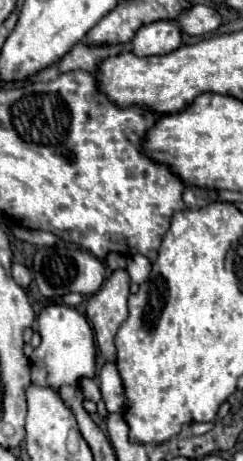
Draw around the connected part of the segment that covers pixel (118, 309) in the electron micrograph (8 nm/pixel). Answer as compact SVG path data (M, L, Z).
M119 269L87 301L87 321L93 327L97 349L101 351L105 361L115 361L113 339L119 325L127 319L127 297L129 277L127 271Z

